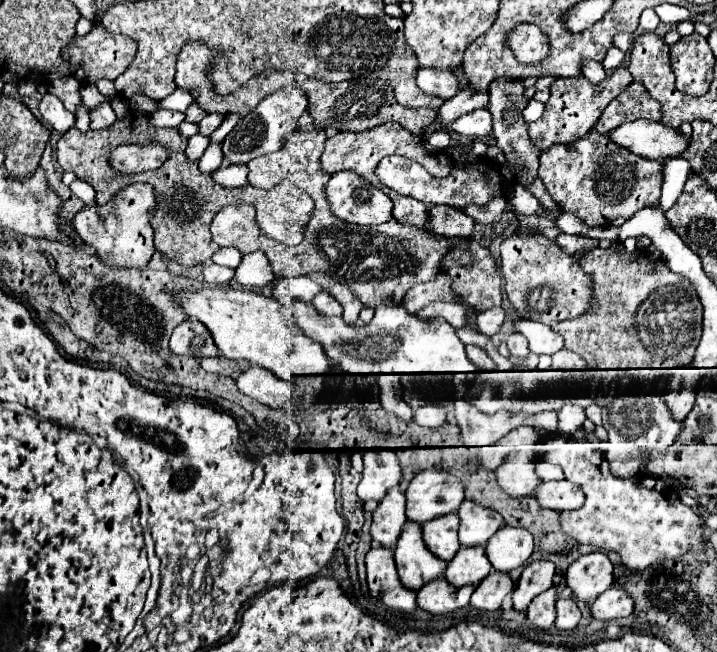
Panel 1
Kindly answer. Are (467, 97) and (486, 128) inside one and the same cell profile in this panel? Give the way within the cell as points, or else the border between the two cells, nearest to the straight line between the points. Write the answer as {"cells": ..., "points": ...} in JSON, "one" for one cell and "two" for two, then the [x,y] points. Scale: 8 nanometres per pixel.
{"cells":"two","points":[[443,126],[455,122],[457,119],[460,119],[460,116],[468,115],[469,113],[474,112],[474,110],[486,109]]}

